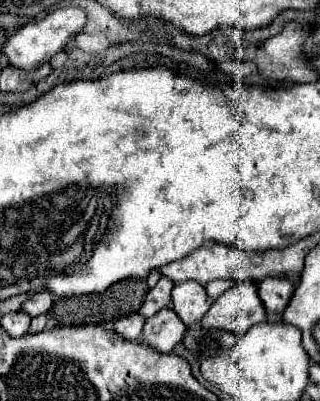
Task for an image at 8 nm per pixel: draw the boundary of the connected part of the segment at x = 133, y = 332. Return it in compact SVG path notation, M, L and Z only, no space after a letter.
M130 314L130 316L116 320L114 332L126 340L138 340L142 332L142 324L144 324L144 318L140 314Z

